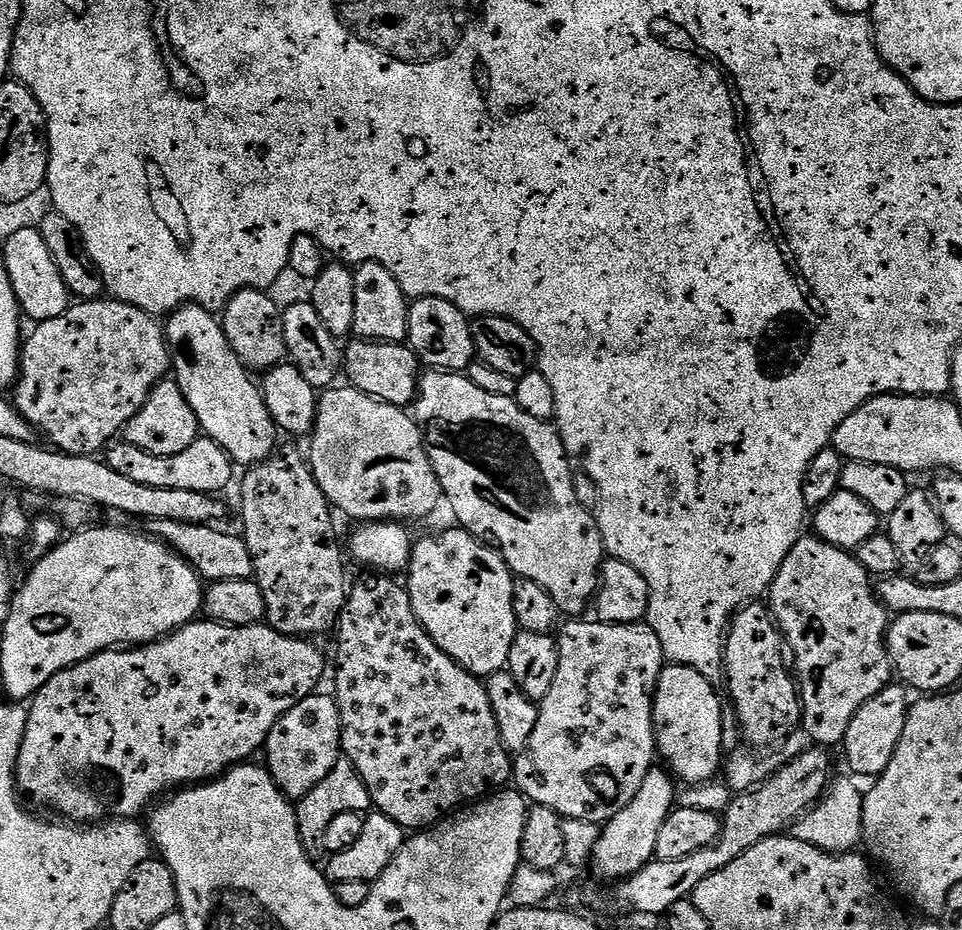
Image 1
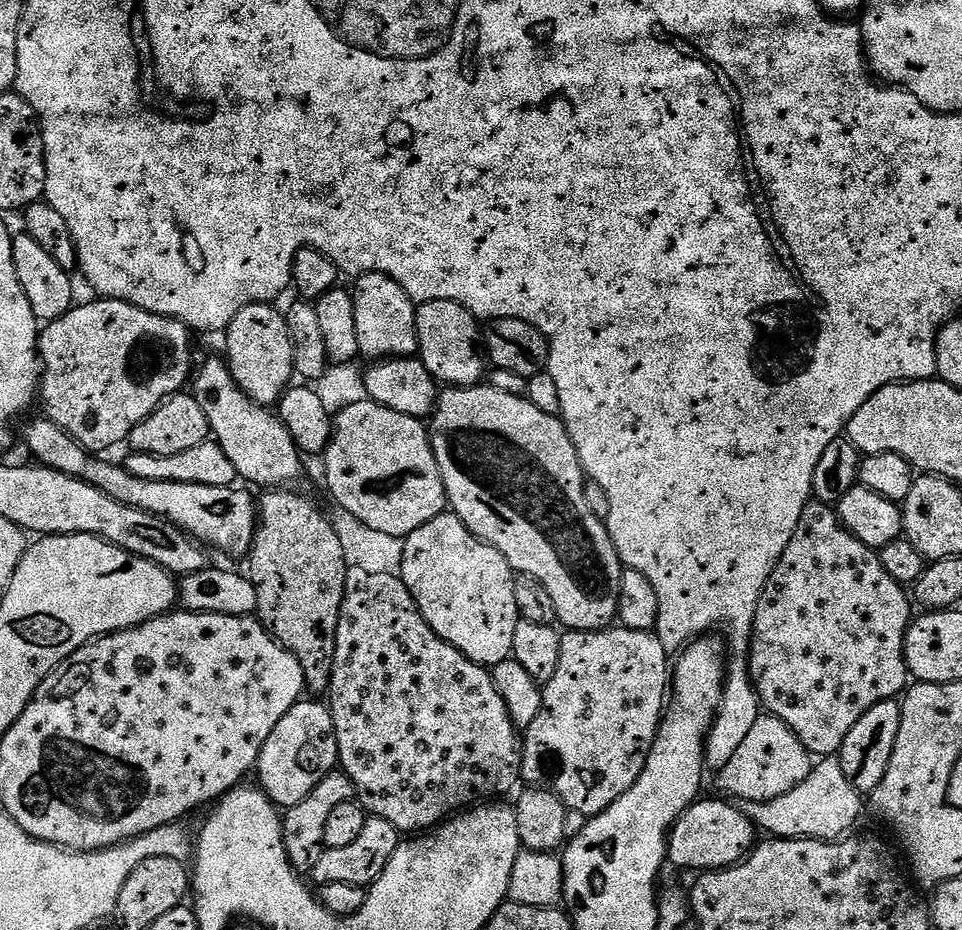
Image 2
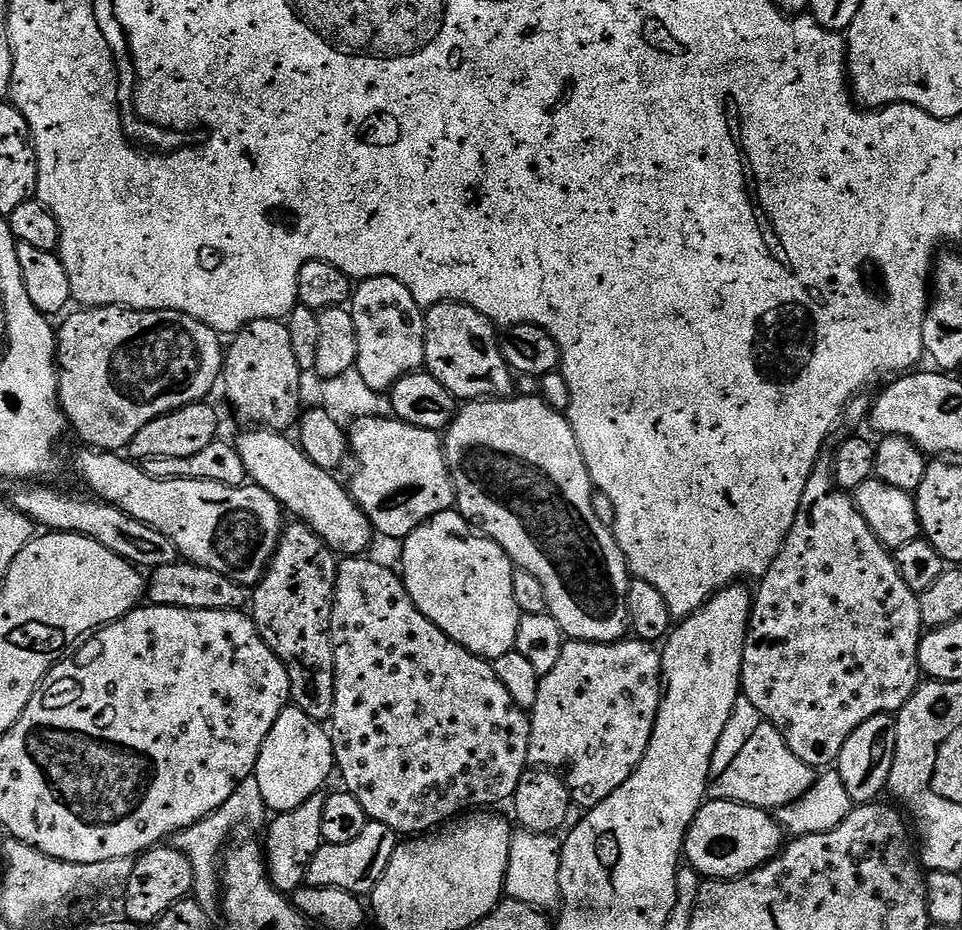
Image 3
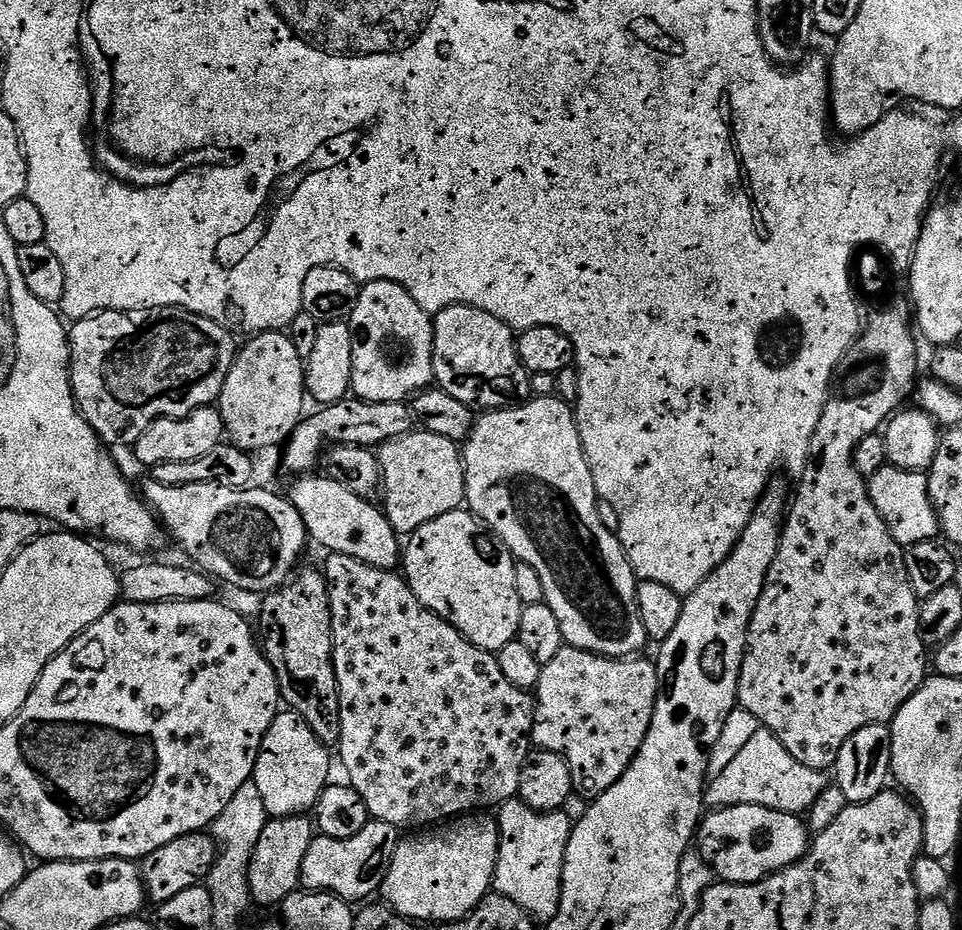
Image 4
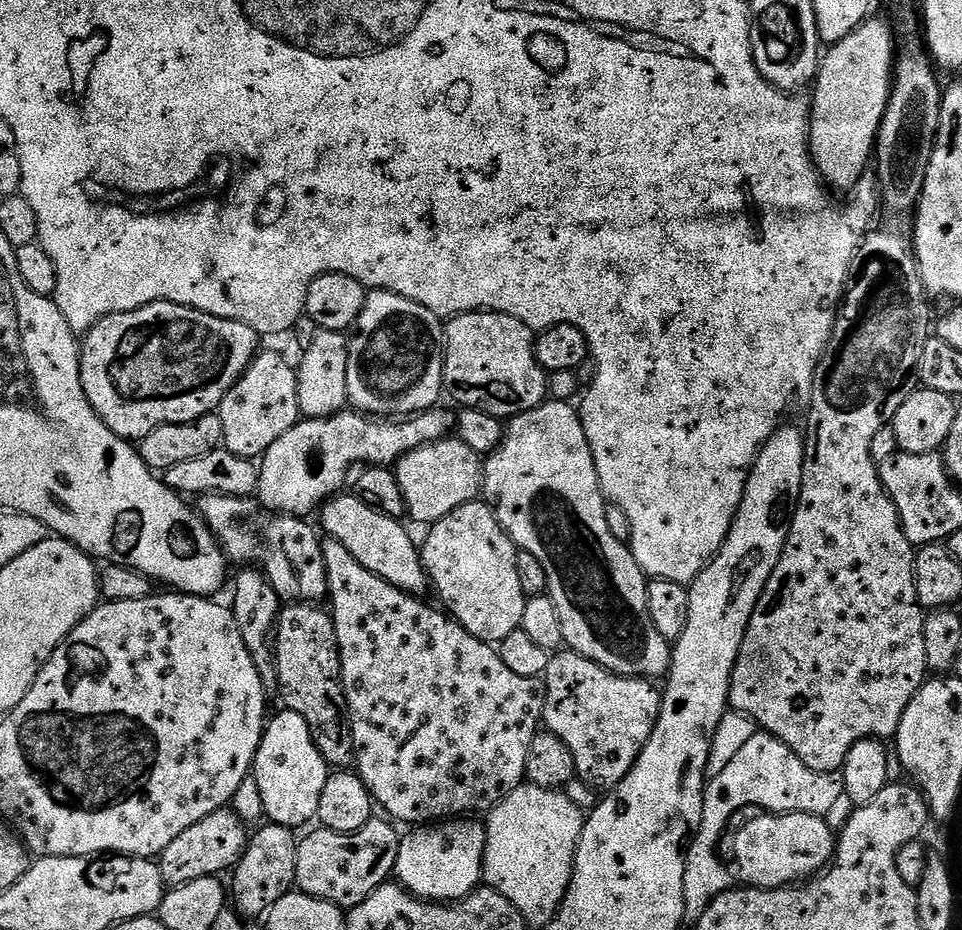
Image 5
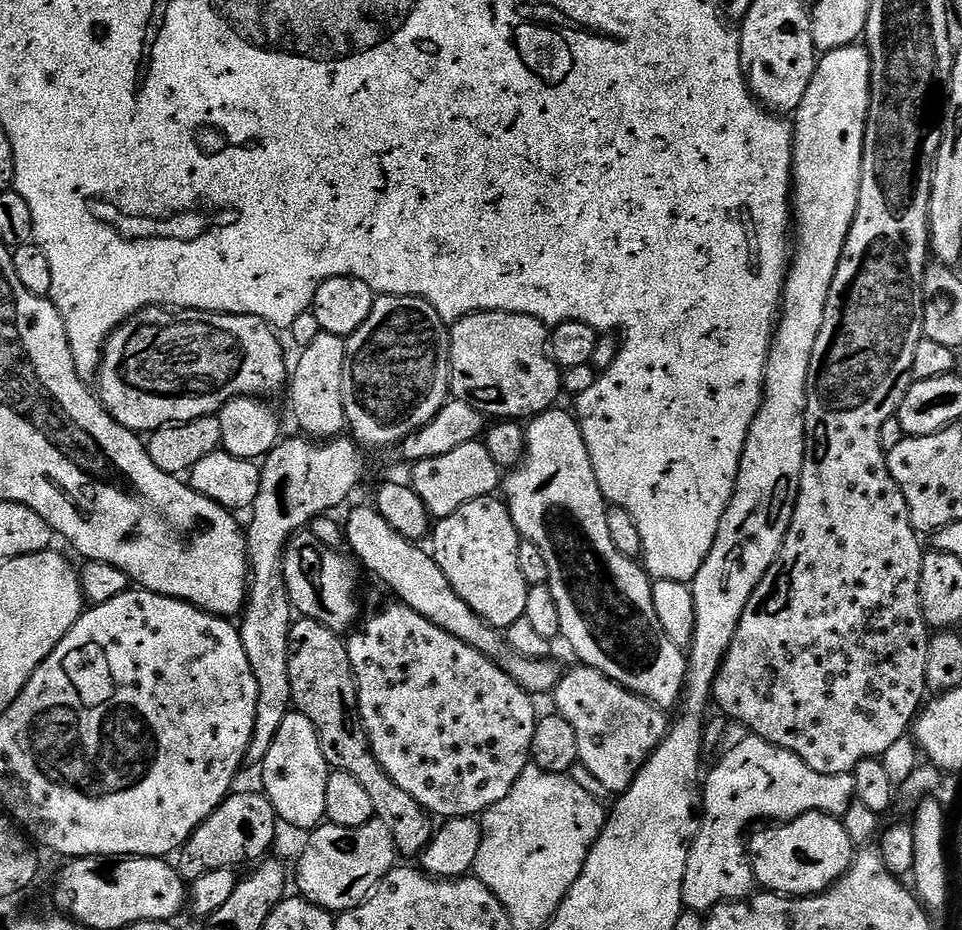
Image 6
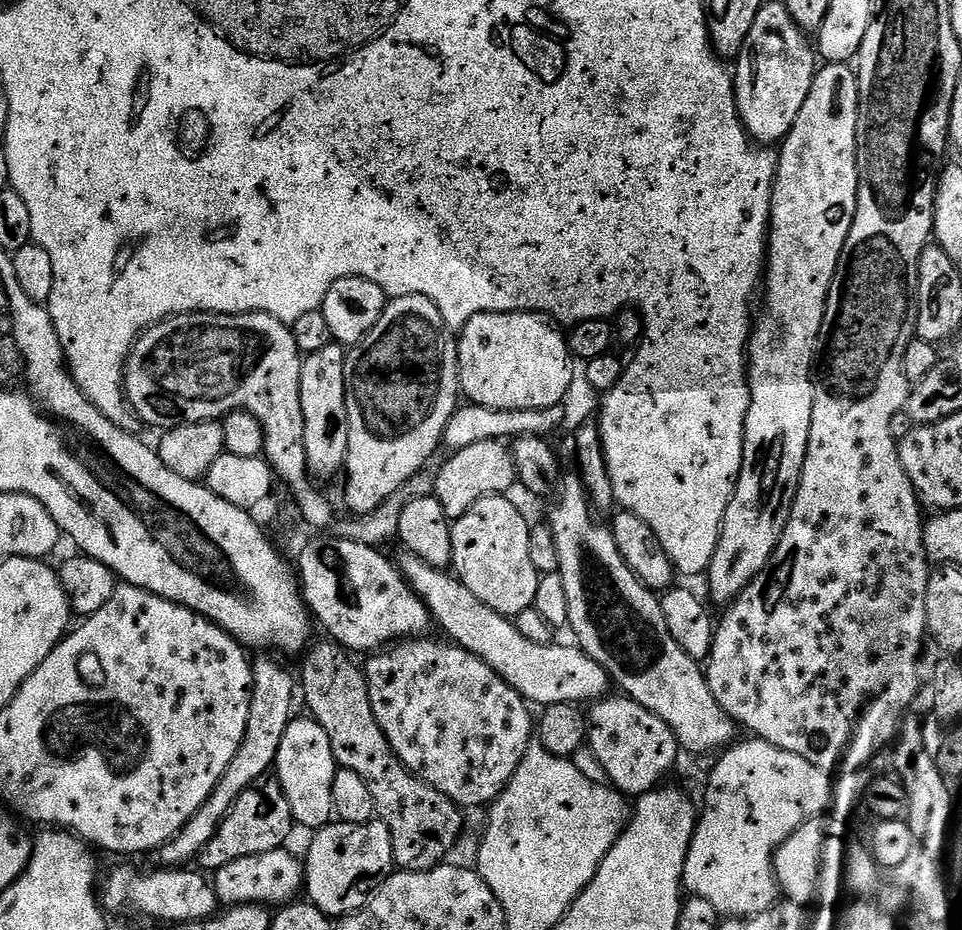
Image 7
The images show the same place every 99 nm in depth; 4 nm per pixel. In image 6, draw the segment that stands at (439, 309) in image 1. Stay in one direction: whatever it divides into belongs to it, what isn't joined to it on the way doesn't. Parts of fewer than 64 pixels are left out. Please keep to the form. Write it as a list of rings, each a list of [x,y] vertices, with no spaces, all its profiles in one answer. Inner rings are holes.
[[[524,312],[463,316],[451,325],[448,337],[451,395],[500,422],[524,422],[541,416],[562,396],[562,370],[548,351],[549,339],[549,325]]]

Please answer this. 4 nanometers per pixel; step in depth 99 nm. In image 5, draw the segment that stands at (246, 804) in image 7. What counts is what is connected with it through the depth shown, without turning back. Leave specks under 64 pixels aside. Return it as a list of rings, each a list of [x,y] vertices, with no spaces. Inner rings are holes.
[[[231,807],[220,808],[214,814],[210,814],[210,818],[202,818],[202,822],[190,826],[190,830],[186,830],[186,834],[182,834],[173,844],[166,846],[166,850],[160,853],[158,857],[160,873],[165,885],[177,888],[186,882],[194,882],[198,878],[220,876],[225,874],[224,872],[231,873],[248,848],[250,832],[247,832],[244,828],[247,828],[245,821],[241,820],[240,815]]]

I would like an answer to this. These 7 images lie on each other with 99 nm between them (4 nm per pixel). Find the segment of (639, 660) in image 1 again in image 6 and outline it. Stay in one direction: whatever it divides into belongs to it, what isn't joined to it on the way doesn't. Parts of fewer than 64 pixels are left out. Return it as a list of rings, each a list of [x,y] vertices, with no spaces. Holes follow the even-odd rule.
[[[575,667],[569,672],[567,669],[556,684],[554,689],[555,711],[562,718],[566,718],[570,726],[574,726],[574,734],[578,738],[580,763],[594,773],[608,793],[622,794],[634,782],[634,778],[642,770],[644,763],[652,757],[653,750],[664,741],[664,735],[668,733],[670,727],[669,717],[664,717],[667,715],[646,698],[634,694],[620,684],[615,684],[606,674],[593,668]]]

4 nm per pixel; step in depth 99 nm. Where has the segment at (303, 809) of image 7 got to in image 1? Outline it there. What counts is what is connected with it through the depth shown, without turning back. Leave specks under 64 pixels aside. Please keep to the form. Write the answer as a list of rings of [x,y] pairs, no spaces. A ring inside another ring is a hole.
[[[313,694],[298,702],[298,706],[291,708],[268,735],[266,767],[281,792],[293,802],[310,794],[310,790],[314,790],[314,786],[318,786],[342,758],[340,711],[331,695],[320,695]]]

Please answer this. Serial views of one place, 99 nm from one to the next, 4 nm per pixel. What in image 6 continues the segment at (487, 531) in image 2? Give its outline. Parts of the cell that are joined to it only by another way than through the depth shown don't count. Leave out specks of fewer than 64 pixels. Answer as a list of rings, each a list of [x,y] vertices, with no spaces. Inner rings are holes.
[[[553,406],[541,416],[531,417],[526,424],[524,437],[524,461],[519,466],[511,469],[502,480],[502,499],[508,505],[508,513],[514,522],[514,526],[520,531],[523,539],[534,542],[542,555],[546,557],[546,567],[550,569],[550,578],[547,585],[554,594],[554,602],[558,602],[558,618],[560,619],[560,636],[570,647],[576,651],[576,656],[585,668],[593,668],[602,674],[606,674],[615,684],[628,688],[634,694],[646,698],[651,704],[661,710],[675,709],[681,703],[684,695],[684,683],[688,677],[688,658],[685,649],[678,647],[662,630],[662,622],[658,622],[658,614],[654,610],[654,594],[652,593],[652,580],[643,567],[633,557],[622,554],[614,546],[614,538],[610,538],[610,527],[607,522],[609,503],[604,499],[602,490],[598,486],[598,478],[594,474],[594,466],[590,462],[590,454],[586,450],[586,442],[582,438],[580,422],[571,411],[563,412],[560,406]]]

